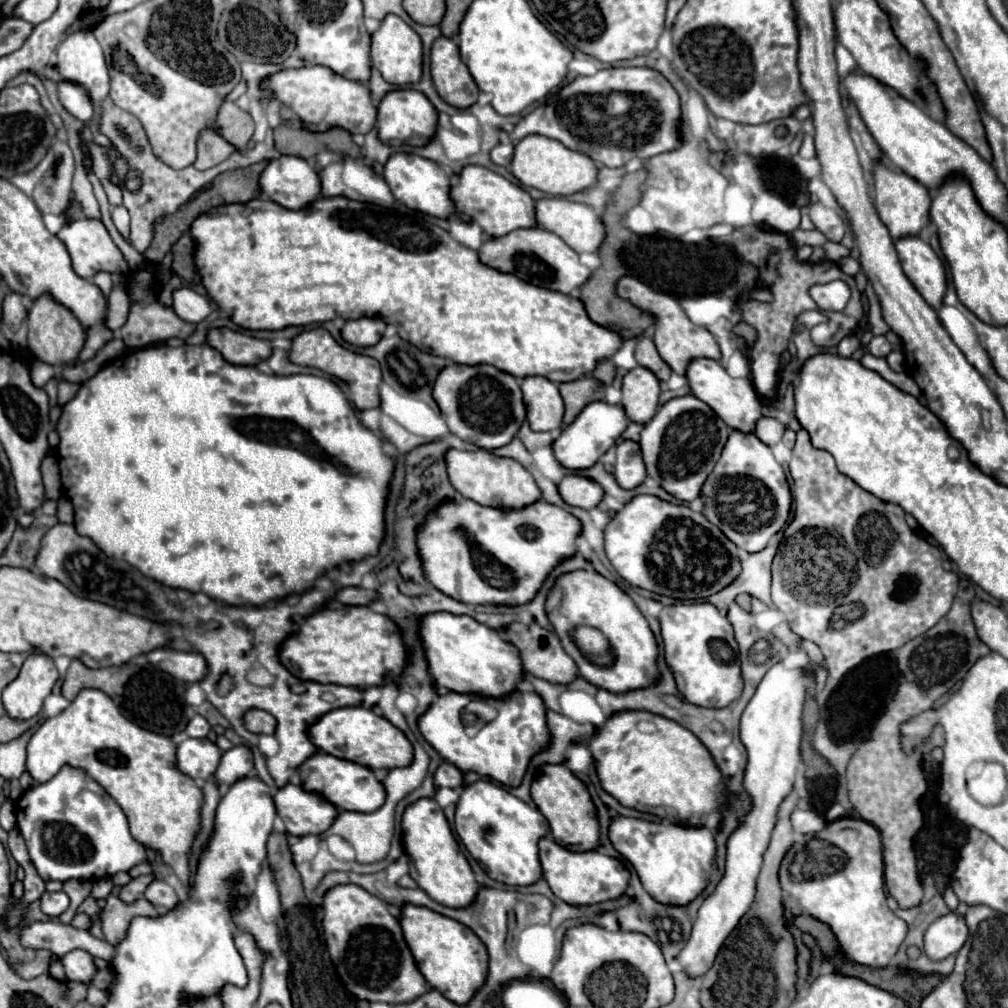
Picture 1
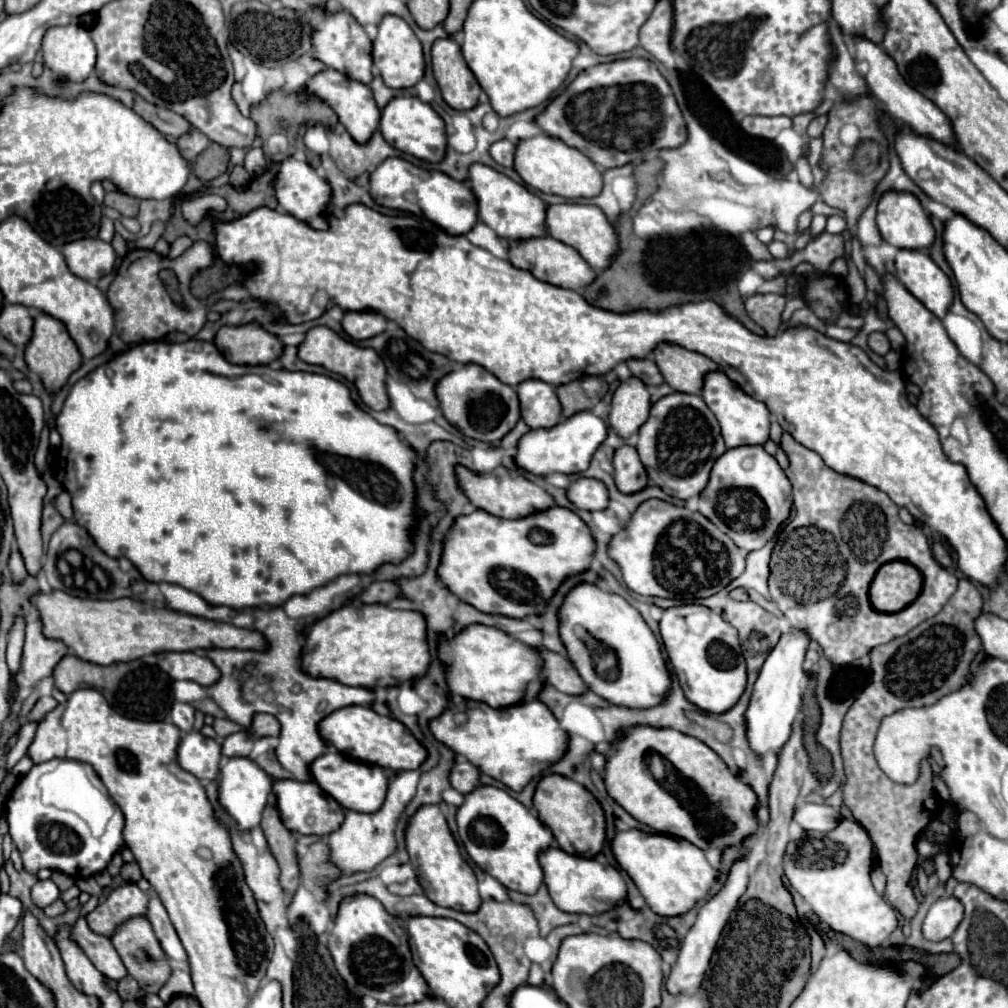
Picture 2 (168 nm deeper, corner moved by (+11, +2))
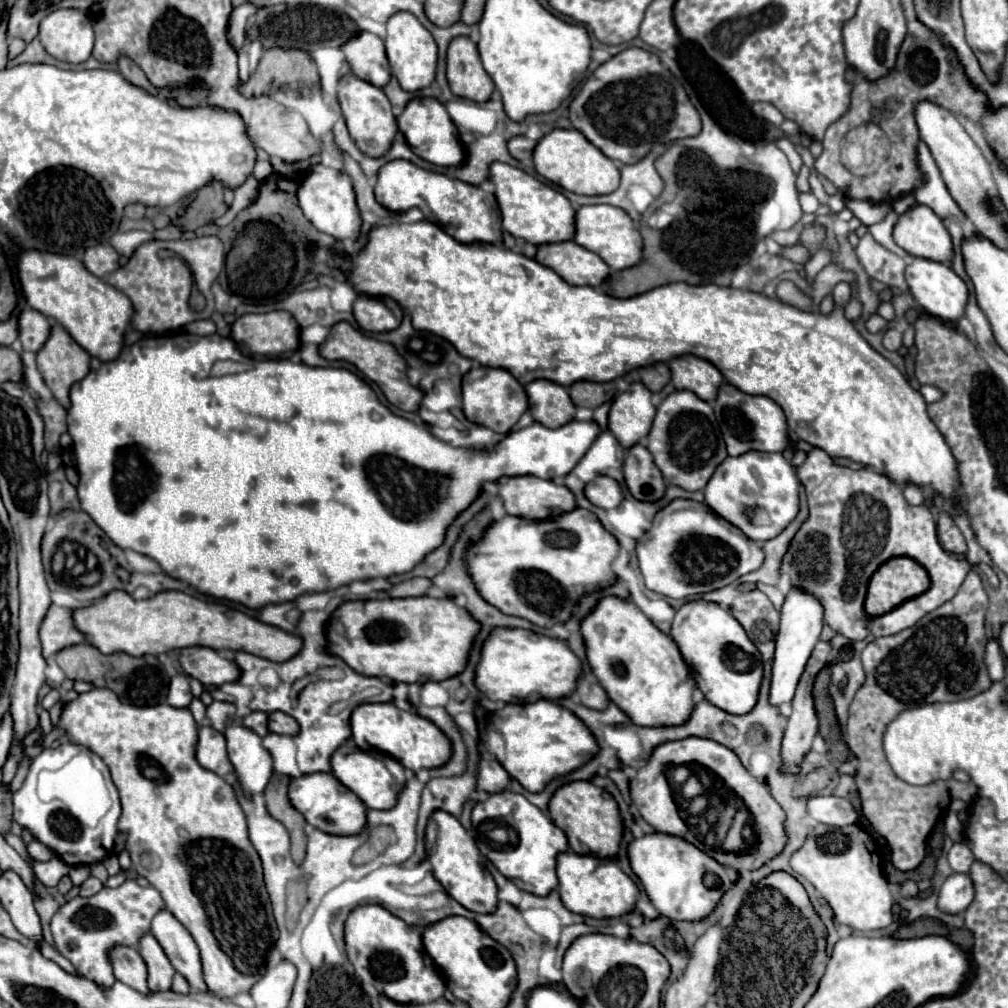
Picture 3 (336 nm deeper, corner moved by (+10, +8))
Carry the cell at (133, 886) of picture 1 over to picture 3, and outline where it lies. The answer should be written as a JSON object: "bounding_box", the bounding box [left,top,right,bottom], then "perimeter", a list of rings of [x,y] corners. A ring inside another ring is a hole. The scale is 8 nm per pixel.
{"bounding_box":[51,880,165,986],"perimeter":[[[125,880],[119,888],[103,888],[99,894],[89,898],[73,898],[65,902],[51,920],[51,932],[55,948],[65,956],[79,974],[89,976],[97,984],[113,986],[113,966],[109,952],[115,946],[137,946],[139,938],[151,932],[151,920],[165,908],[161,894],[153,886],[139,886],[135,880]],[[69,942],[77,950],[67,950]]]}

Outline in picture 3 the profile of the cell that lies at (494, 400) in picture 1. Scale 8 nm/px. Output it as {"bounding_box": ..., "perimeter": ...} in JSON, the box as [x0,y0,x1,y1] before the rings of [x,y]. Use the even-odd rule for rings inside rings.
{"bounding_box":[463,368,529,434],"perimeter":[[[473,368],[465,374],[463,386],[463,412],[465,416],[475,422],[475,424],[483,424],[491,430],[495,430],[497,434],[507,434],[511,432],[511,428],[519,422],[521,414],[527,412],[529,408],[529,398],[525,388],[511,376],[511,372],[503,370],[503,368]]]}

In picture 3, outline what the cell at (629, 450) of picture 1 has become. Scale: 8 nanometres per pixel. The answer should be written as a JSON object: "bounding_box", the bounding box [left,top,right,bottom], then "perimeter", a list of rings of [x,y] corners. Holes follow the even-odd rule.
{"bounding_box":[623,444,667,502],"perimeter":[[[643,444],[629,448],[623,464],[623,474],[629,492],[641,502],[657,502],[665,496],[667,484],[661,470],[655,466],[651,452]]]}

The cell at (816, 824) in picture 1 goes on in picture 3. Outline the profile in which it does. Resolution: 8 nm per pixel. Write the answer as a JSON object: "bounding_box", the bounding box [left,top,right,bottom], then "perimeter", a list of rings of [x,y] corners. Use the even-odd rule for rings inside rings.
{"bounding_box":[807,796,859,826],"perimeter":[[[813,796],[807,802],[807,810],[811,818],[829,826],[849,826],[859,818],[851,802],[839,796]]]}

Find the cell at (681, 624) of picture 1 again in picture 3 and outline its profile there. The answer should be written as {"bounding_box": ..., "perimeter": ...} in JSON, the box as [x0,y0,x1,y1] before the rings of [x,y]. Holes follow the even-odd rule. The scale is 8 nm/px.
{"bounding_box":[671,602,763,716],"perimeter":[[[687,602],[675,612],[671,638],[677,642],[687,666],[693,670],[697,688],[705,694],[707,702],[735,716],[743,716],[755,708],[763,680],[763,658],[733,614],[715,602]]]}

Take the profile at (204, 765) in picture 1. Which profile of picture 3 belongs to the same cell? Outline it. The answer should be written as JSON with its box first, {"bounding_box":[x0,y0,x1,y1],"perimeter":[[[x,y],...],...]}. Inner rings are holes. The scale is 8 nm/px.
{"bounding_box":[197,726,233,776],"perimeter":[[[203,726],[199,728],[199,744],[197,744],[197,760],[203,768],[225,776],[233,772],[233,764],[227,756],[225,736],[215,728]]]}

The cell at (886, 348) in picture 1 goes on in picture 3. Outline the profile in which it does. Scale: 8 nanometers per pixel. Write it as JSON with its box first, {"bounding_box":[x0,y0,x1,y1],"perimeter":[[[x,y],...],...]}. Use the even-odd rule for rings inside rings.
{"bounding_box":[883,328,903,350],"perimeter":[[[889,328],[883,336],[883,346],[887,350],[899,350],[903,346],[903,332],[899,332],[895,328]]]}

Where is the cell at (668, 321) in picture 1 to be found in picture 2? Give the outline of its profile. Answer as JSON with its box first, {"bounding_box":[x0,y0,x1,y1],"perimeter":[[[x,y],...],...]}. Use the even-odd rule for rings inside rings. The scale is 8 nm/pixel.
{"bounding_box":[652,342,718,394],"perimeter":[[[672,342],[658,344],[652,352],[652,358],[658,364],[664,380],[676,392],[700,394],[704,374],[718,370],[714,360]]]}

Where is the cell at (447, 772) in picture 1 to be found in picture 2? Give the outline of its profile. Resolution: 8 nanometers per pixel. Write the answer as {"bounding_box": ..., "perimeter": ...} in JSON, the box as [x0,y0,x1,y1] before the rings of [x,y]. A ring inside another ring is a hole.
{"bounding_box":[450,756,480,794],"perimeter":[[[456,756],[456,762],[450,770],[450,786],[462,794],[472,790],[472,786],[478,786],[478,774],[480,770],[472,766],[464,756]]]}

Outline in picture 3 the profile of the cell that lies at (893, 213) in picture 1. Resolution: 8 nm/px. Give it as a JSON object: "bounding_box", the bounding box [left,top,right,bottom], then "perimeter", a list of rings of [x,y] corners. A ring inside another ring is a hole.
{"bounding_box":[893,204,953,264],"perimeter":[[[923,204],[899,216],[893,236],[911,256],[945,264],[953,258],[953,242],[947,228],[941,218]]]}

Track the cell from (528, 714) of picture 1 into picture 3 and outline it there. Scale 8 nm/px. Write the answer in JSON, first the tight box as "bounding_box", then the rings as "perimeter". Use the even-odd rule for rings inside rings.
{"bounding_box":[487,700,599,792],"perimeter":[[[537,700],[531,704],[507,704],[503,710],[488,716],[487,748],[489,752],[493,752],[499,764],[511,774],[511,778],[515,778],[529,792],[541,792],[553,778],[565,776],[585,766],[599,752],[597,740],[591,734],[591,730],[585,726],[585,722],[553,700]]]}

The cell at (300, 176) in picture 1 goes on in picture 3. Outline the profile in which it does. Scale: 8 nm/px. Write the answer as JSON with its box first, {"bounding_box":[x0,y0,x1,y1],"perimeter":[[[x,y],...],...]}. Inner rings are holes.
{"bounding_box":[297,164,361,240],"perimeter":[[[317,164],[315,170],[309,172],[309,176],[301,182],[299,192],[297,192],[301,210],[305,212],[307,220],[319,230],[325,232],[329,236],[333,236],[335,240],[345,240],[345,238],[359,238],[359,230],[361,230],[361,214],[357,208],[357,198],[355,198],[355,190],[353,190],[353,180],[333,168],[327,168],[323,164]]]}

